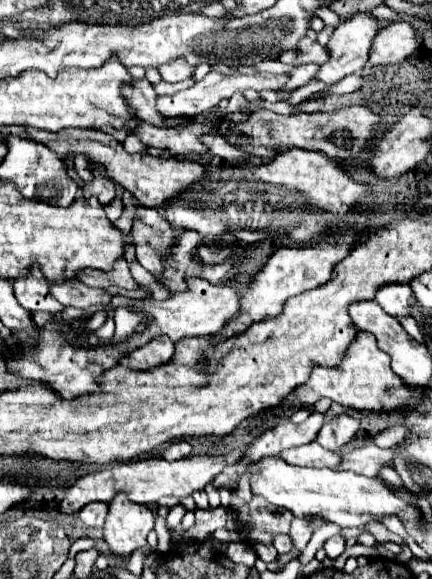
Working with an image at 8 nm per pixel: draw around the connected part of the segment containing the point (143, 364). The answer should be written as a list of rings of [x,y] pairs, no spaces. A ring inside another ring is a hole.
[[[156,337],[152,341],[148,341],[146,345],[130,351],[128,355],[120,357],[120,365],[128,367],[128,369],[138,369],[138,371],[146,371],[146,369],[154,369],[158,365],[164,365],[172,359],[174,355],[174,343],[168,337]]]

